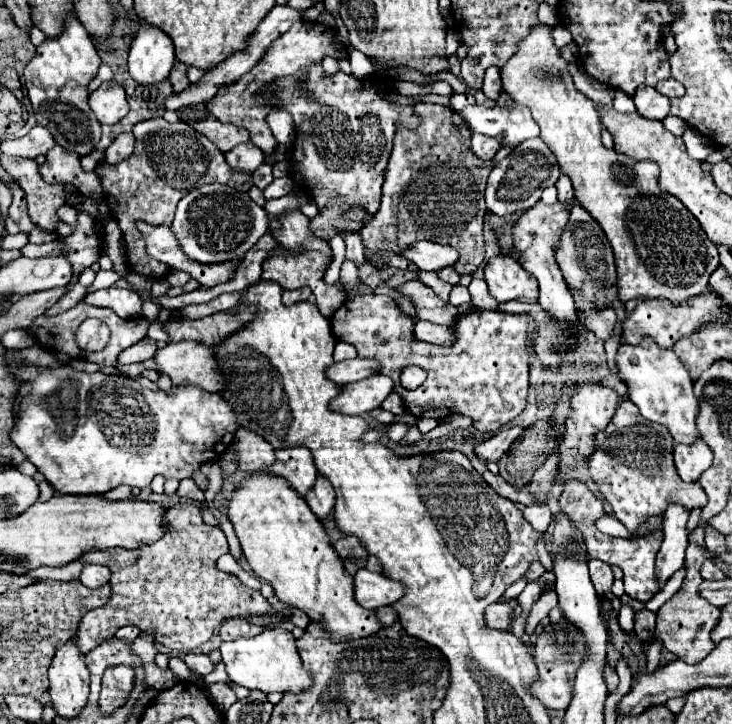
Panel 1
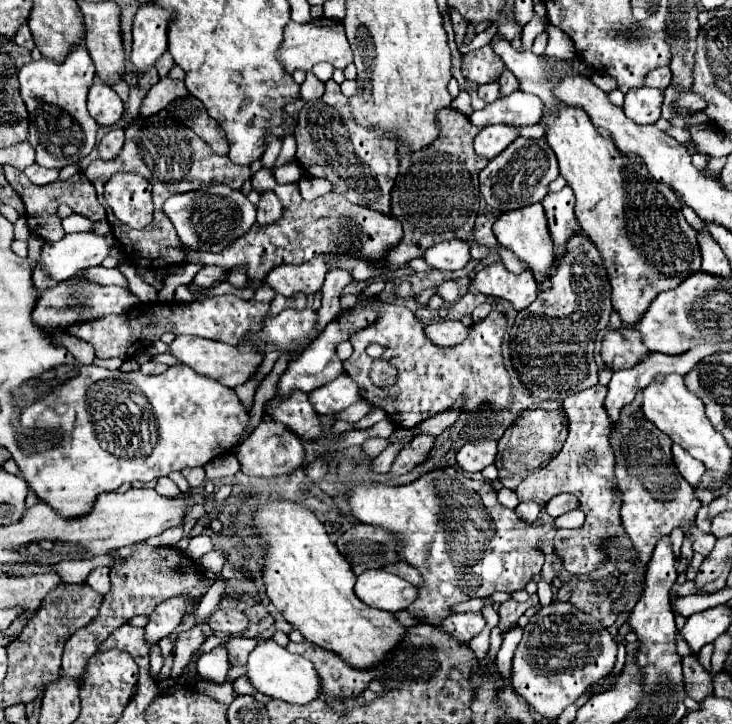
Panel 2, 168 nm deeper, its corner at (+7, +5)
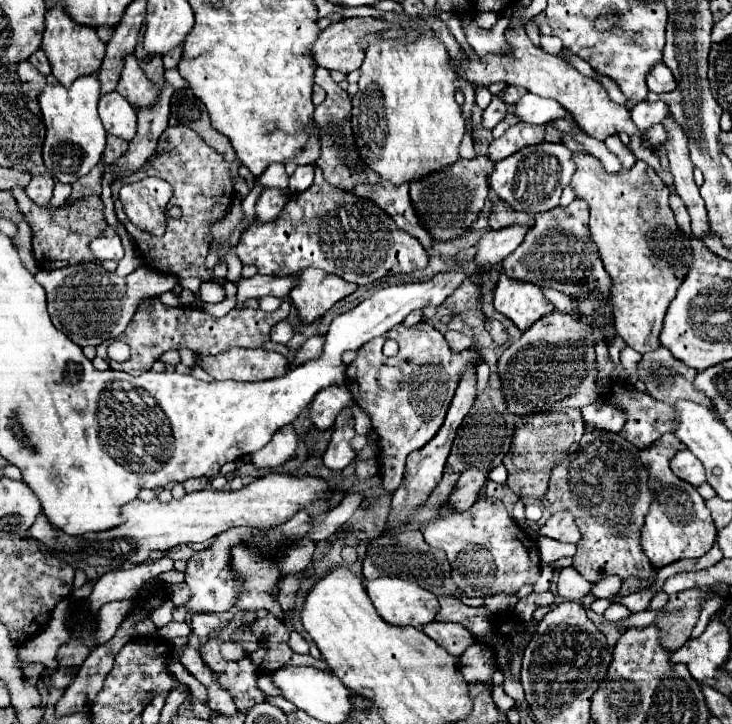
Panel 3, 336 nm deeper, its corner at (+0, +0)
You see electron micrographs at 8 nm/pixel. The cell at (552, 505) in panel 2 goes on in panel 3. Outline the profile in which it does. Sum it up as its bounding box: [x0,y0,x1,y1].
[539,509,581,544]

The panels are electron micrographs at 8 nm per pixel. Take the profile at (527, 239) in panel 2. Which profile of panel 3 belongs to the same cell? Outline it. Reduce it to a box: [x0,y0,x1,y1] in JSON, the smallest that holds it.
[489,201,535,229]

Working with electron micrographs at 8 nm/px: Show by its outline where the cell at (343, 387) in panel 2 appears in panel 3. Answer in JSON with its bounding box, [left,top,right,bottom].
[311,385,353,429]

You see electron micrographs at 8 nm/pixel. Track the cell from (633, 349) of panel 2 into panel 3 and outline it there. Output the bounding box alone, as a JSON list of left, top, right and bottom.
[637,347,713,409]

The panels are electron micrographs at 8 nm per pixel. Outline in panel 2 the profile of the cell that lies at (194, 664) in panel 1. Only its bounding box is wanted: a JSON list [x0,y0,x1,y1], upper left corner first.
[196,644,230,684]

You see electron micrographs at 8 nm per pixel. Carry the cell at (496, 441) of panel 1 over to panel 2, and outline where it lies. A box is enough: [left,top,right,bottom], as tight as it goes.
[456,440,496,472]

